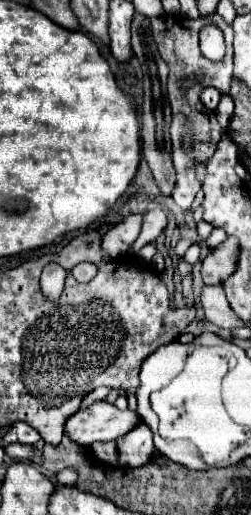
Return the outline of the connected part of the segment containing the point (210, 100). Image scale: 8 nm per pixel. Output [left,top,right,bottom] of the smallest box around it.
[199,87,221,111]

